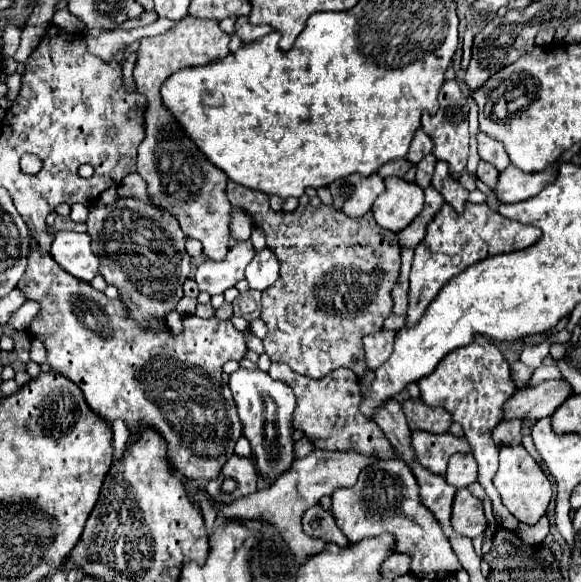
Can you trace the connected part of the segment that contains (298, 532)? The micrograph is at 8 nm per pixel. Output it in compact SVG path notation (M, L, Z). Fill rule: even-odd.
M313 449L305 459L299 459L293 463L293 467L289 467L289 471L285 471L285 475L281 475L273 485L263 487L259 491L255 491L253 495L243 497L237 503L231 503L229 507L217 507L217 503L213 503L213 507L217 509L219 515L229 517L229 519L255 519L261 517L265 521L269 521L271 525L277 527L277 531L283 535L285 543L289 545L291 551L295 551L295 559L297 565L302 565L312 555L319 553L325 546L325 542L321 539L307 537L301 529L301 517L303 513L317 505L319 499L323 495L333 495L335 489L341 487L353 487L357 483L359 473L369 467L377 457L375 455L361 455L357 451L321 451L321 449Z

